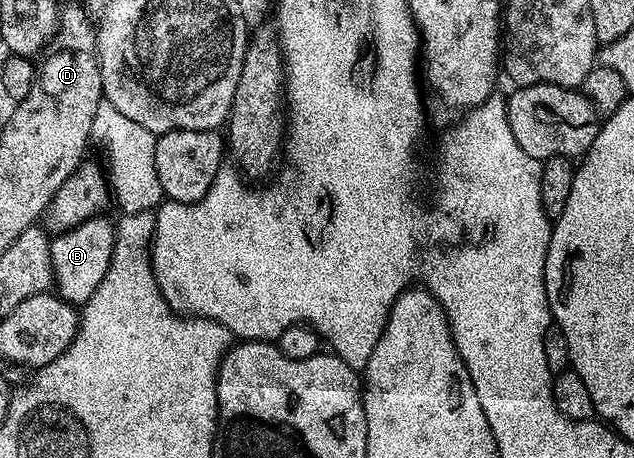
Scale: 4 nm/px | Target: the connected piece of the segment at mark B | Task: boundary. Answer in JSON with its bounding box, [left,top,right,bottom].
[48,215,116,306]

